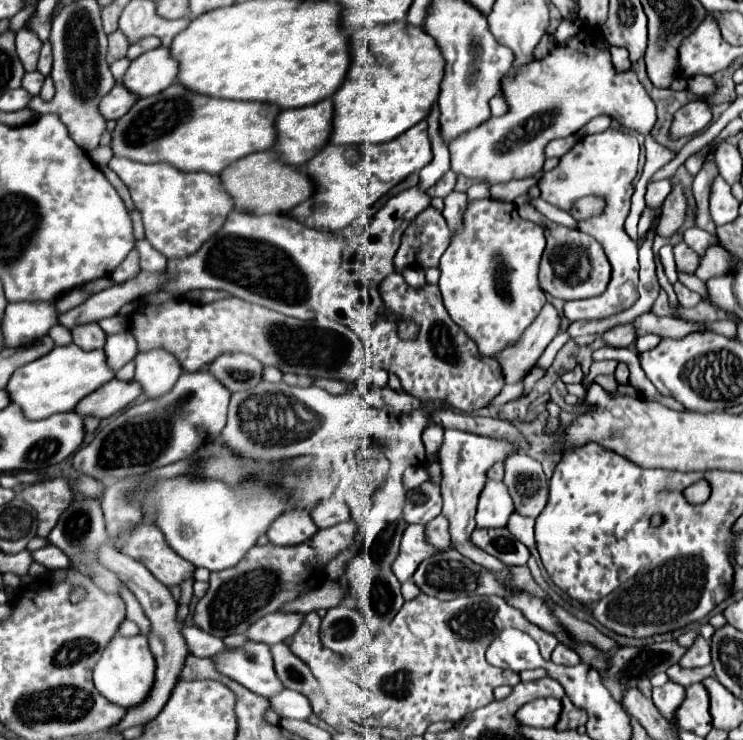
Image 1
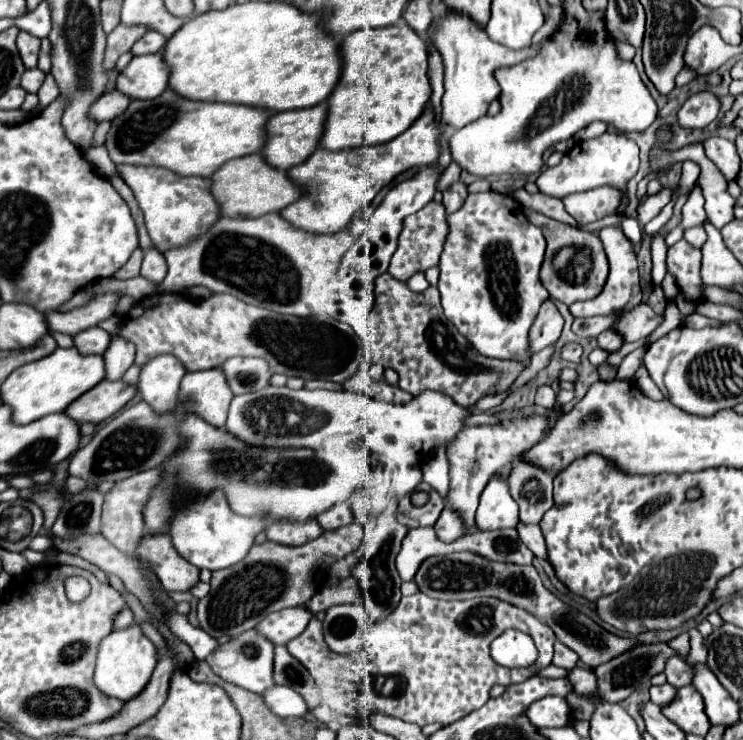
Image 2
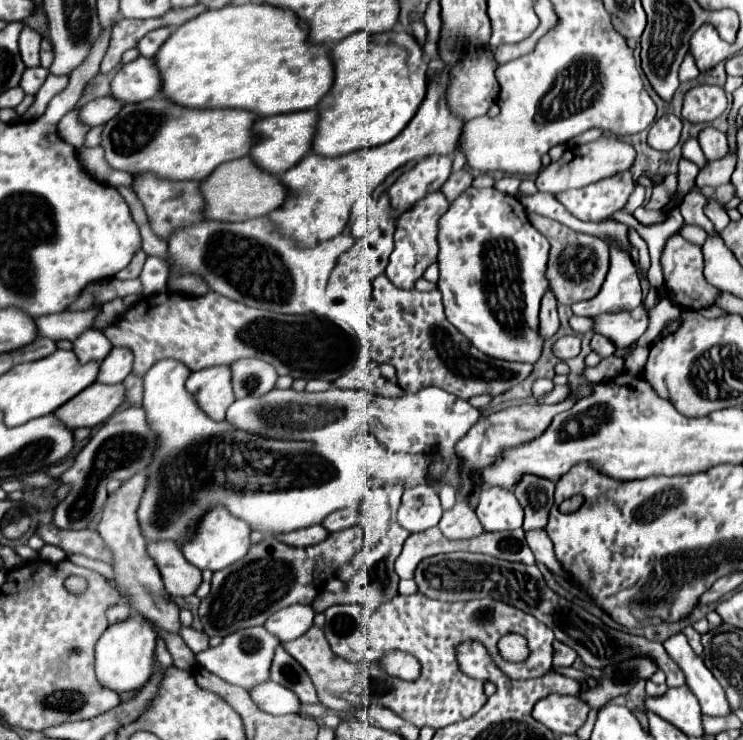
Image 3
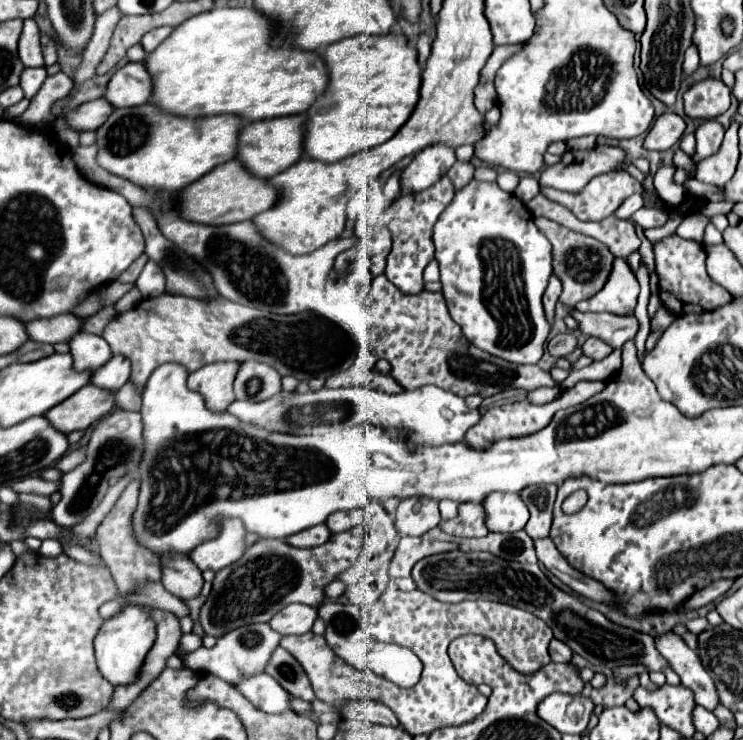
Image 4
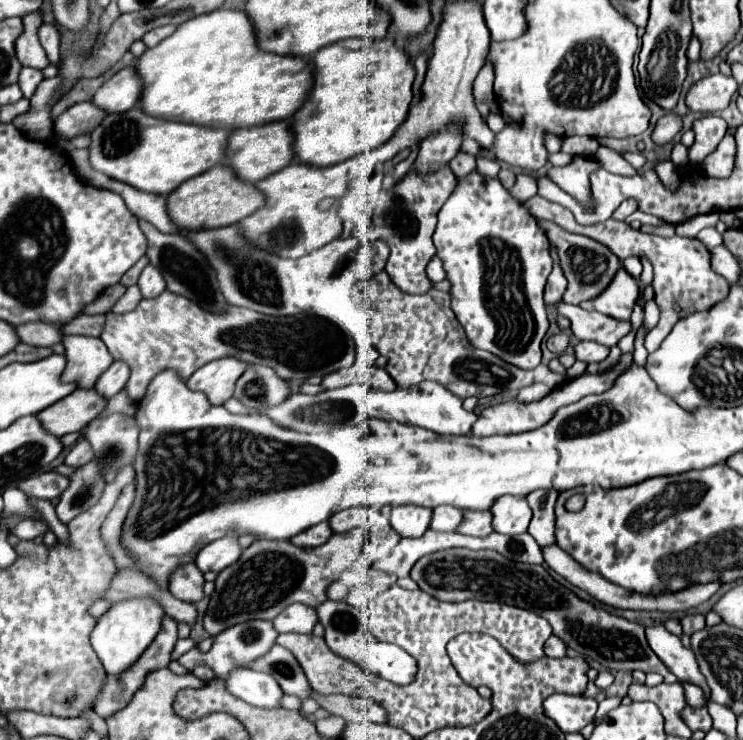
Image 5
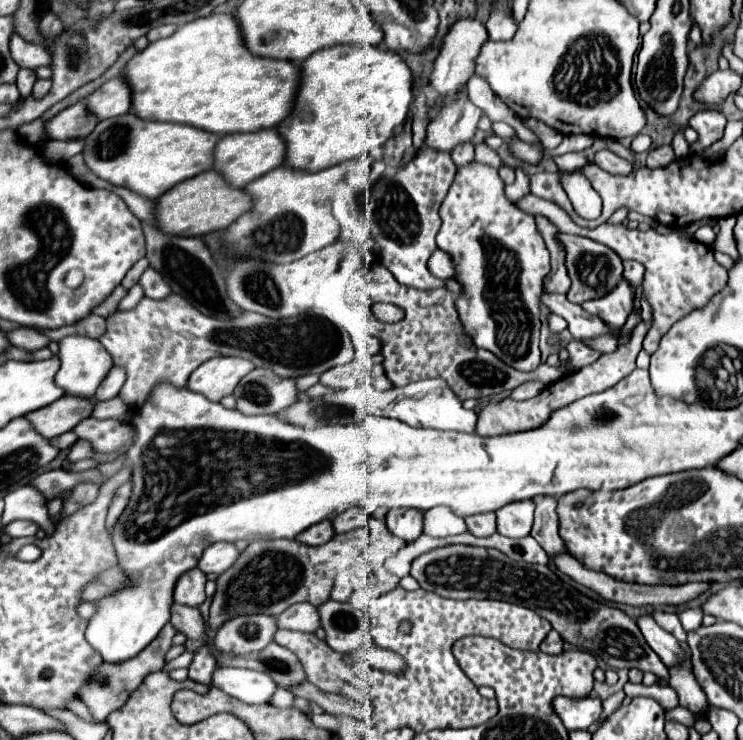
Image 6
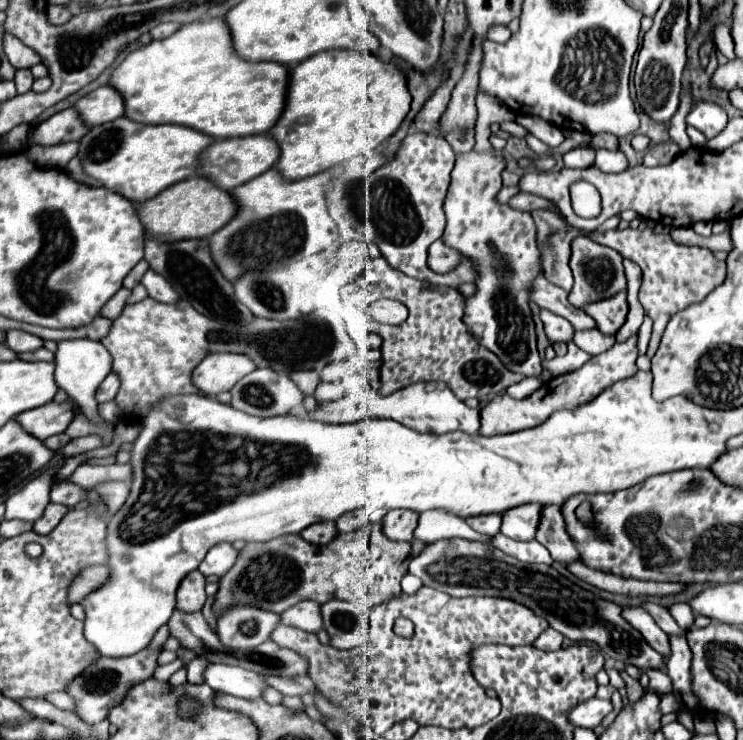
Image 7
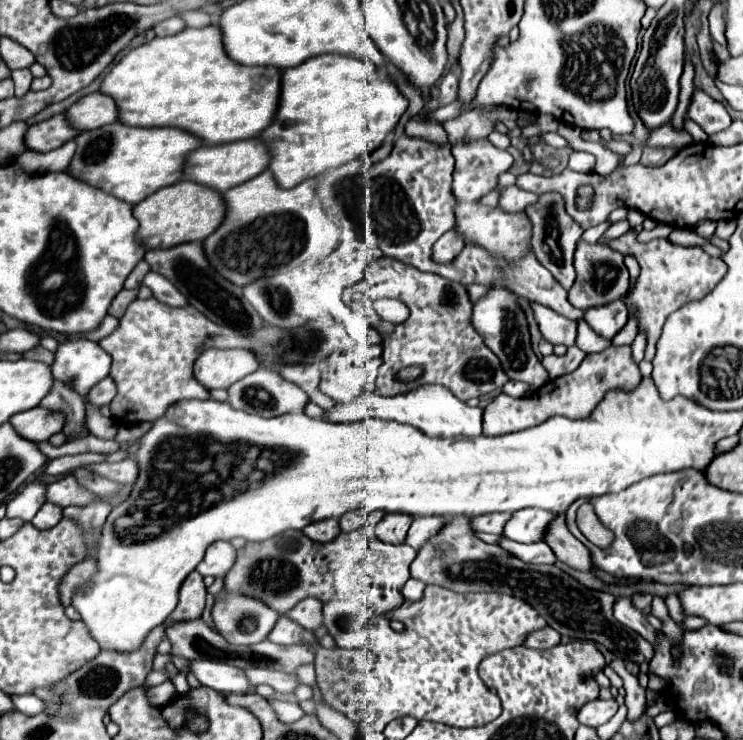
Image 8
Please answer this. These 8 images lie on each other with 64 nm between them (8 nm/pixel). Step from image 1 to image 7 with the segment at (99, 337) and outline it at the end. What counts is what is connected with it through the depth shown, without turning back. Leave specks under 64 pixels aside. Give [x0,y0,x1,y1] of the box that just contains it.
[54,340,112,424]

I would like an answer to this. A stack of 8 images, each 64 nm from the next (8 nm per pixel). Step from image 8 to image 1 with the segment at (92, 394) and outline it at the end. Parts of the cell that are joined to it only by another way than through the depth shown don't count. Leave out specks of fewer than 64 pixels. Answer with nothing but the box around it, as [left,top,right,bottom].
[106,330,136,372]

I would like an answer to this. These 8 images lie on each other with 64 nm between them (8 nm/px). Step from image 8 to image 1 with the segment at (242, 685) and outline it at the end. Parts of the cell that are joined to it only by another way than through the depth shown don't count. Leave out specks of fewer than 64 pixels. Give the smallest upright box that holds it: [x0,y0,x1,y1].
[270,688,312,720]

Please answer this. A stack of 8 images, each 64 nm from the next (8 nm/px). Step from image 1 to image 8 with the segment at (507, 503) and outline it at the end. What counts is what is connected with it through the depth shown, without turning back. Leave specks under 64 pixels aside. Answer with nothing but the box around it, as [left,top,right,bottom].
[504,508,552,542]

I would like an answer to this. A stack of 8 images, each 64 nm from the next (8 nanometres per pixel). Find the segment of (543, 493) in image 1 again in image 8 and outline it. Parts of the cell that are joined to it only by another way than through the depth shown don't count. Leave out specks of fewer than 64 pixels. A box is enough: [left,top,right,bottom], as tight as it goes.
[544,516,594,572]

